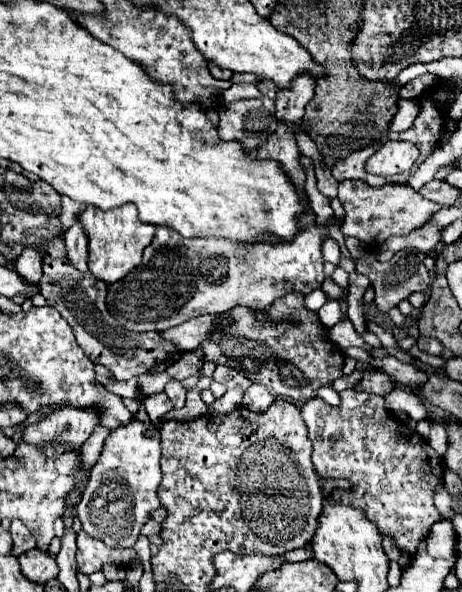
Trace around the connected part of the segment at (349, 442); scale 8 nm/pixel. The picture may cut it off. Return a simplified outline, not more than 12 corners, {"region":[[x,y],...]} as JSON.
{"region":[[344,390],[300,410],[316,472],[414,558],[442,520],[442,456]]}

